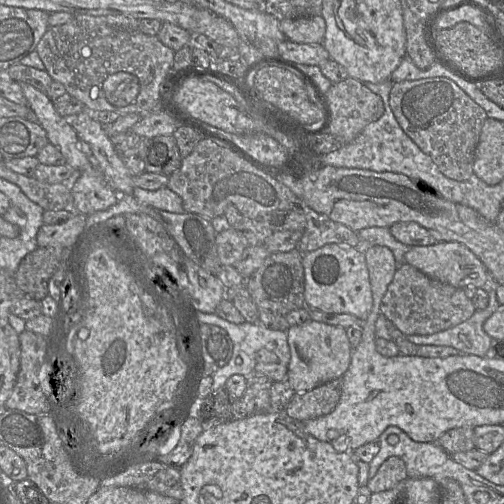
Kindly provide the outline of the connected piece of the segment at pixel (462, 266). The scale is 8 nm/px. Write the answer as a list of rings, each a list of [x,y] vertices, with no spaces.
[[[438,242],[431,246],[411,247],[405,263],[412,265],[429,278],[456,288],[475,286],[488,292],[491,276],[484,264],[466,246],[458,242]]]

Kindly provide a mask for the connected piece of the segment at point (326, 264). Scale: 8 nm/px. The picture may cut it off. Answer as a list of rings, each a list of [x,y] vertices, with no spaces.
[[[338,244],[303,253],[304,298],[308,308],[330,314],[351,314],[366,321],[373,306],[365,253]]]

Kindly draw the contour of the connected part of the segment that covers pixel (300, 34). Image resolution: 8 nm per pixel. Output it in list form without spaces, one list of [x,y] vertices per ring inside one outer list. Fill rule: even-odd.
[[[321,15],[279,20],[279,26],[285,37],[296,43],[322,43],[326,24]]]

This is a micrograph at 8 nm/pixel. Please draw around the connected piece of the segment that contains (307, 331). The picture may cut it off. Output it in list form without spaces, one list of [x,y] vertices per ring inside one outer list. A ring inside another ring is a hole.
[[[310,320],[287,330],[290,361],[287,365],[287,380],[295,392],[307,392],[336,378],[347,371],[352,356],[352,347],[346,329]]]

